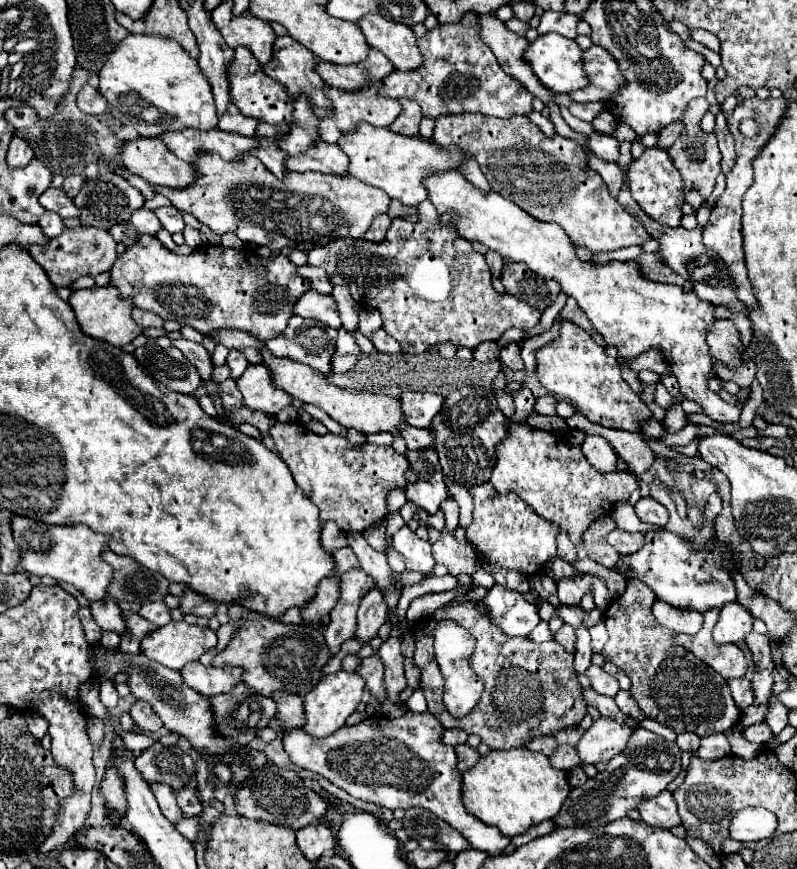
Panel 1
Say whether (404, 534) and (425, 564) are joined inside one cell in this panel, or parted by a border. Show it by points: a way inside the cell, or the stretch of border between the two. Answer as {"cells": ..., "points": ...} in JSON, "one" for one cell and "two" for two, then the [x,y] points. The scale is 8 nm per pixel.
{"cells":"one","points":[[410,555]]}

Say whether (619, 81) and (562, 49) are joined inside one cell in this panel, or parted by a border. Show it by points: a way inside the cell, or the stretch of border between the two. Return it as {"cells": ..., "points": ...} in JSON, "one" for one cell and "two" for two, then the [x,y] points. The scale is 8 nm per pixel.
{"cells":"two","points":[[570,95],[570,93],[576,92],[577,90],[585,89],[589,85],[589,77],[587,76],[587,73],[584,69],[584,51]]}

